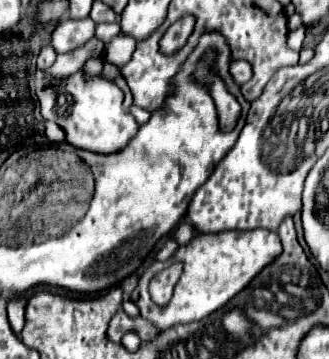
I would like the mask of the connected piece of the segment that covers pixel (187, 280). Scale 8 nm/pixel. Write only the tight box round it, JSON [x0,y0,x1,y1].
[131,230,281,330]

